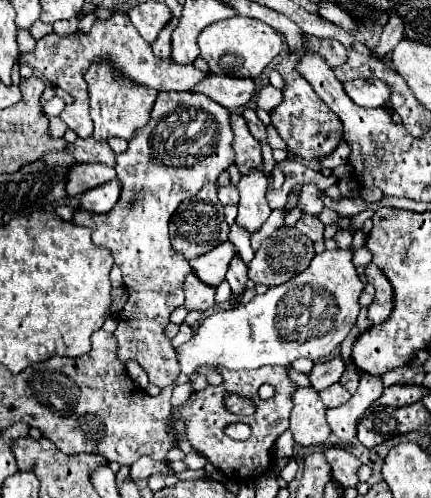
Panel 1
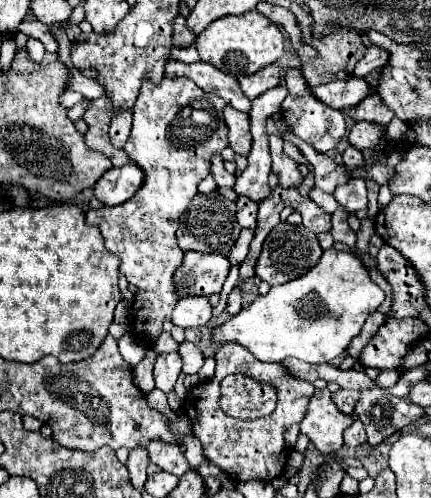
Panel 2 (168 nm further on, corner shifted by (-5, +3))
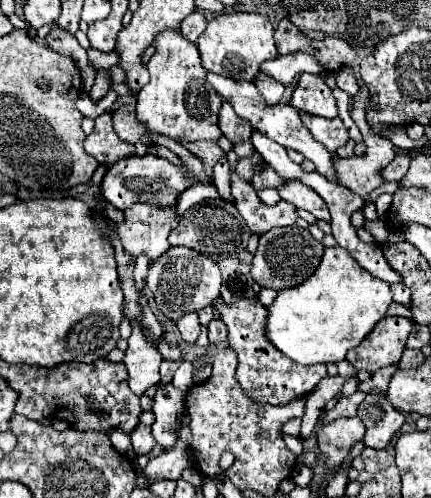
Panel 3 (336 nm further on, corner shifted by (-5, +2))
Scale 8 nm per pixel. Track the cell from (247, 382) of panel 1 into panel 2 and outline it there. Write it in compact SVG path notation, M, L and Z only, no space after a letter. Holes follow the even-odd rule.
M223 344L217 354L217 368L215 368L215 376L211 380L199 382L195 388L189 390L187 400L185 400L185 414L191 420L193 426L193 434L199 438L201 446L203 446L203 454L209 462L217 464L219 468L223 468L227 472L229 478L237 480L237 482L249 482L249 480L275 480L277 476L281 476L281 472L285 470L285 458L287 458L287 446L283 440L283 432L295 424L301 422L305 412L307 412L307 404L315 392L313 384L293 378L281 364L265 364L255 360L255 356L251 356L251 352L247 352L247 348L241 348L241 344ZM229 374L247 374L253 378L259 378L263 382L273 382L277 386L277 394L279 394L279 404L273 410L273 414L269 414L267 418L257 418L257 420L237 420L227 416L221 406L219 406L219 384L225 376Z

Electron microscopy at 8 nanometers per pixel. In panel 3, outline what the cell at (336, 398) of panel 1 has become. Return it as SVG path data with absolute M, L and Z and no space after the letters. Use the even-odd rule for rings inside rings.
M357 391L353 395L349 395L349 397L339 397L339 401L335 403L335 407L327 411L325 419L327 421L333 421L337 417L355 417L357 415L357 407L359 407L359 403L363 399L365 399L365 393L363 391Z

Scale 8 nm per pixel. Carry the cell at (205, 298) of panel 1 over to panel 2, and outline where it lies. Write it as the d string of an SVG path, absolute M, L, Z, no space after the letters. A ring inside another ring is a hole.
M187 296L177 302L173 310L173 326L195 328L205 326L211 320L211 304L205 296Z

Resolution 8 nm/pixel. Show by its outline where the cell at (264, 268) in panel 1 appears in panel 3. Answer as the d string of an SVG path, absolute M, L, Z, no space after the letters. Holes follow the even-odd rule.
M297 225L271 229L259 237L259 247L251 263L251 275L261 287L271 287L275 291L289 289L303 283L309 275L313 275L313 271L321 263L321 257L323 243L313 239L309 229L301 229Z

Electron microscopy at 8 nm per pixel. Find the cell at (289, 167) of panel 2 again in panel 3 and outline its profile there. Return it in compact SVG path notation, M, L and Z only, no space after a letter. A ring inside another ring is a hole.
M297 179L285 181L285 185L277 187L277 191L279 191L283 201L287 201L287 203L299 207L299 209L307 209L317 219L329 221L329 209L325 205L325 201L311 187L303 185L301 181L297 181Z

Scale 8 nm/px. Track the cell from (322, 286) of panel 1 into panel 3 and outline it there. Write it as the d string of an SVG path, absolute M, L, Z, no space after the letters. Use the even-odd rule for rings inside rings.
M331 247L331 249L325 249L325 255L317 271L307 281L277 293L275 301L267 307L265 337L275 349L291 357L295 363L301 363L301 365L339 363L341 359L345 359L347 351L355 349L373 331L373 327L385 317L391 305L391 299L393 299L393 293L385 281L367 273L343 247Z

